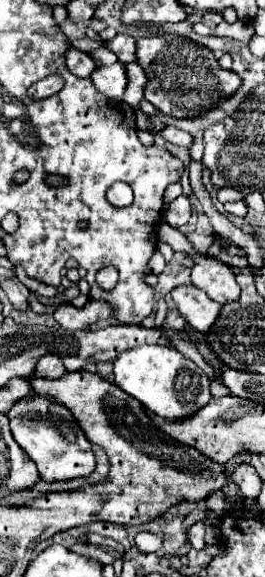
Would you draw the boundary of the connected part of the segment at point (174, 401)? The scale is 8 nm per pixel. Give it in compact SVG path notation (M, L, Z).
M140 346L122 352L114 360L114 382L150 412L168 420L192 416L212 398L208 392L210 378L174 346Z

